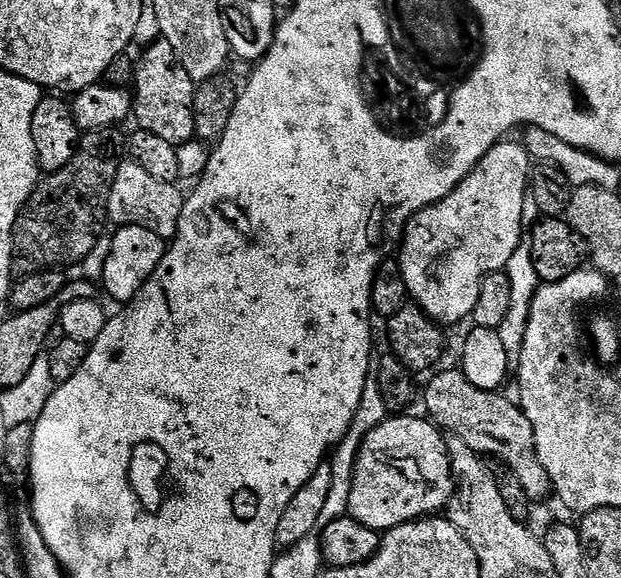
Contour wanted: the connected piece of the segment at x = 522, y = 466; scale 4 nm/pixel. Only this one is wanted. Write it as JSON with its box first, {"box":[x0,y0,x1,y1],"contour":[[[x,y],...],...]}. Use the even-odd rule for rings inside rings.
{"box":[423,369,551,500],"contour":[[[460,369],[445,370],[442,374],[434,373],[429,383],[423,386],[423,402],[425,398],[424,413],[438,427],[444,428],[452,437],[461,438],[472,450],[476,450],[482,456],[490,456],[500,460],[511,468],[511,472],[519,480],[519,484],[523,484],[523,488],[527,492],[530,500],[537,498],[550,497],[551,487],[549,485],[549,477],[543,468],[543,464],[539,464],[539,456],[535,448],[535,436],[533,435],[533,425],[531,420],[527,420],[527,416],[521,410],[520,405],[516,401],[508,402],[504,398],[504,393],[494,392],[492,390],[480,390],[475,388],[467,380],[467,376],[461,373]]]}

